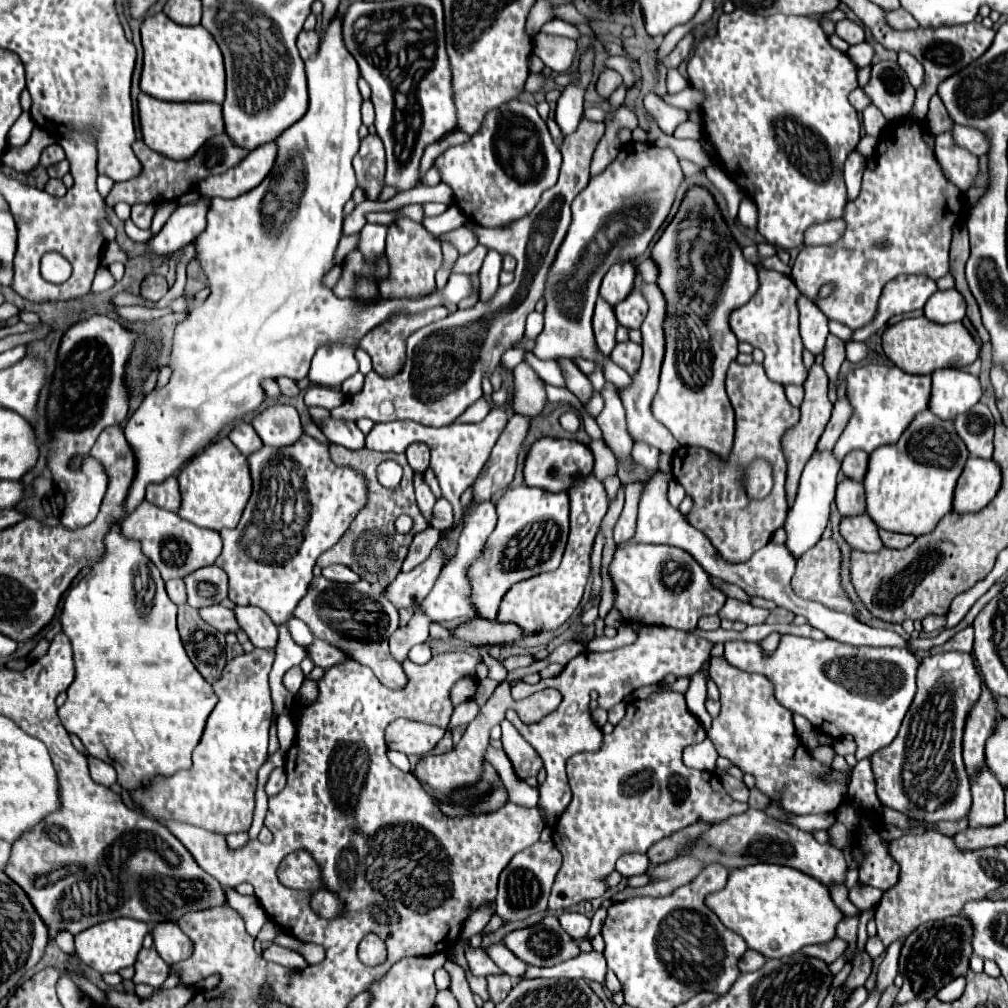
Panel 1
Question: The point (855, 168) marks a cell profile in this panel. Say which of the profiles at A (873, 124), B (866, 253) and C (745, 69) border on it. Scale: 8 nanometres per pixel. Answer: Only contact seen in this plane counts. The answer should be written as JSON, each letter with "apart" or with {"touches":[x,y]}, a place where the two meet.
{"A":"apart","B":{"touches":[860,186]},"C":{"touches":[843,174]}}

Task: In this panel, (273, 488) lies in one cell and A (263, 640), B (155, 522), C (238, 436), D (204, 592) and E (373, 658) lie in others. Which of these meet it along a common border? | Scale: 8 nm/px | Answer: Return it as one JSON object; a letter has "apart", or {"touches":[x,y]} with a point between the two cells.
{"A":{"touches":[262,610]},"B":{"touches":[221,547]},"C":{"touches":[255,450]},"D":{"touches":[226,576]},"E":{"touches":[300,599]}}

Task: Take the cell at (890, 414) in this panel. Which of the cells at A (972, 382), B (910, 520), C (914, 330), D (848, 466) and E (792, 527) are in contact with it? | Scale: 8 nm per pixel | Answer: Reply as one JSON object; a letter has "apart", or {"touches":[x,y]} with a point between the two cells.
{"A":{"touches":[929,392]},"B":{"touches":[901,434]},"C":{"touches":[910,372]},"D":{"touches":[855,449]},"E":{"touches":[836,455]}}

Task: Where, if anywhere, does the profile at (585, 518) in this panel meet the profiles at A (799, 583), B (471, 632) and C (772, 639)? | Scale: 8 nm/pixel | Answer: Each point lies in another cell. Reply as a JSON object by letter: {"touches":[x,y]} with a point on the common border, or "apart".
{"A":"apart","B":{"touches":[513,625]},"C":"apart"}

